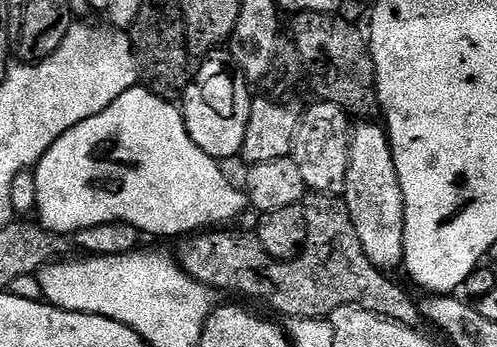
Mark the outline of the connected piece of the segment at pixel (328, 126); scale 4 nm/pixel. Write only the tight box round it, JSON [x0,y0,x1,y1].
[291,102,349,194]

